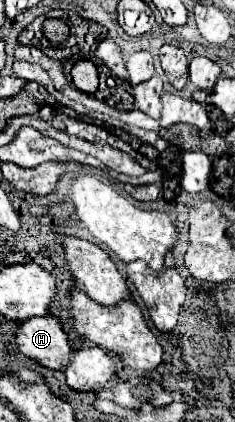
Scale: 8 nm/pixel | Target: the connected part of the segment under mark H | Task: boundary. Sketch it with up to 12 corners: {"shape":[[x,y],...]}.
{"shape":[[54,316],[24,320],[16,330],[22,356],[50,370],[74,354]]}

